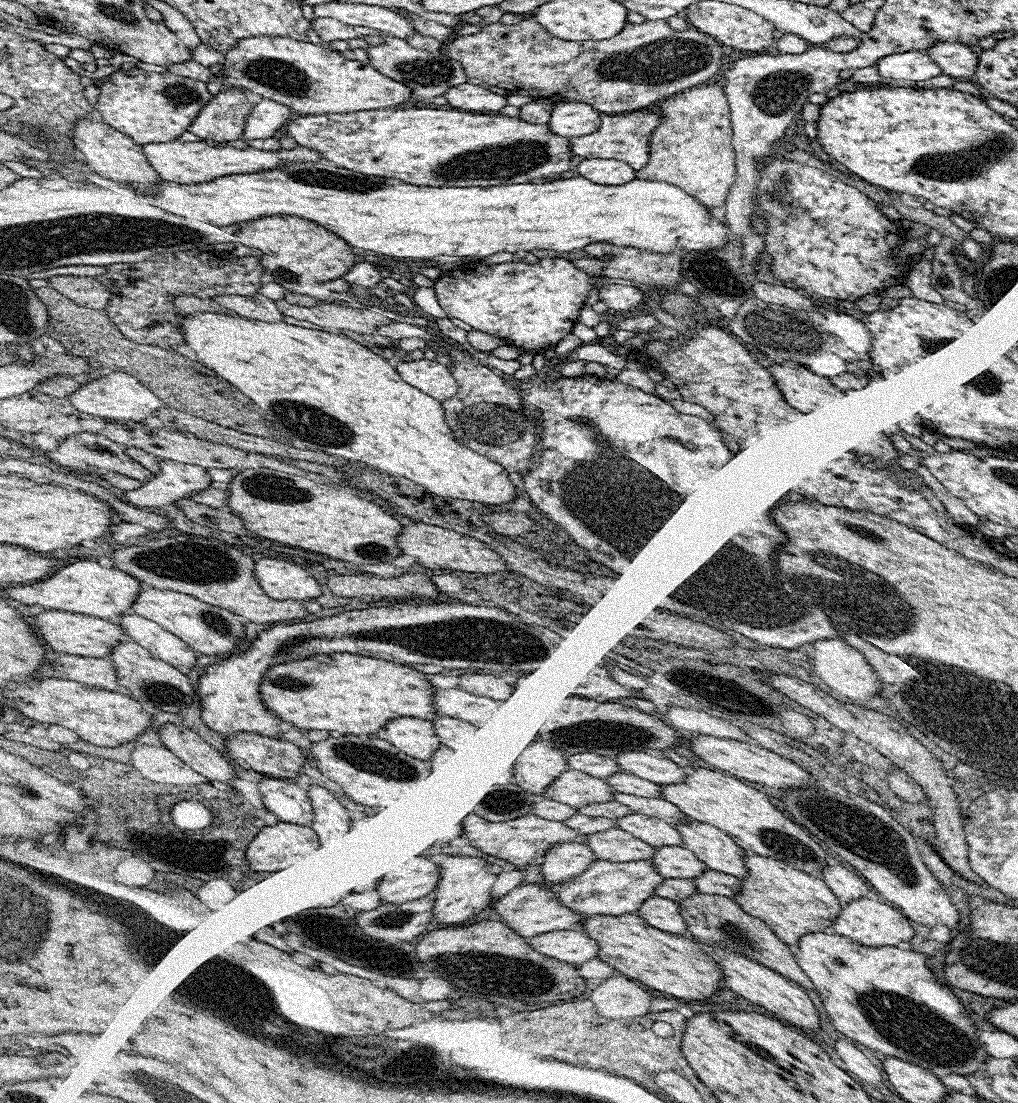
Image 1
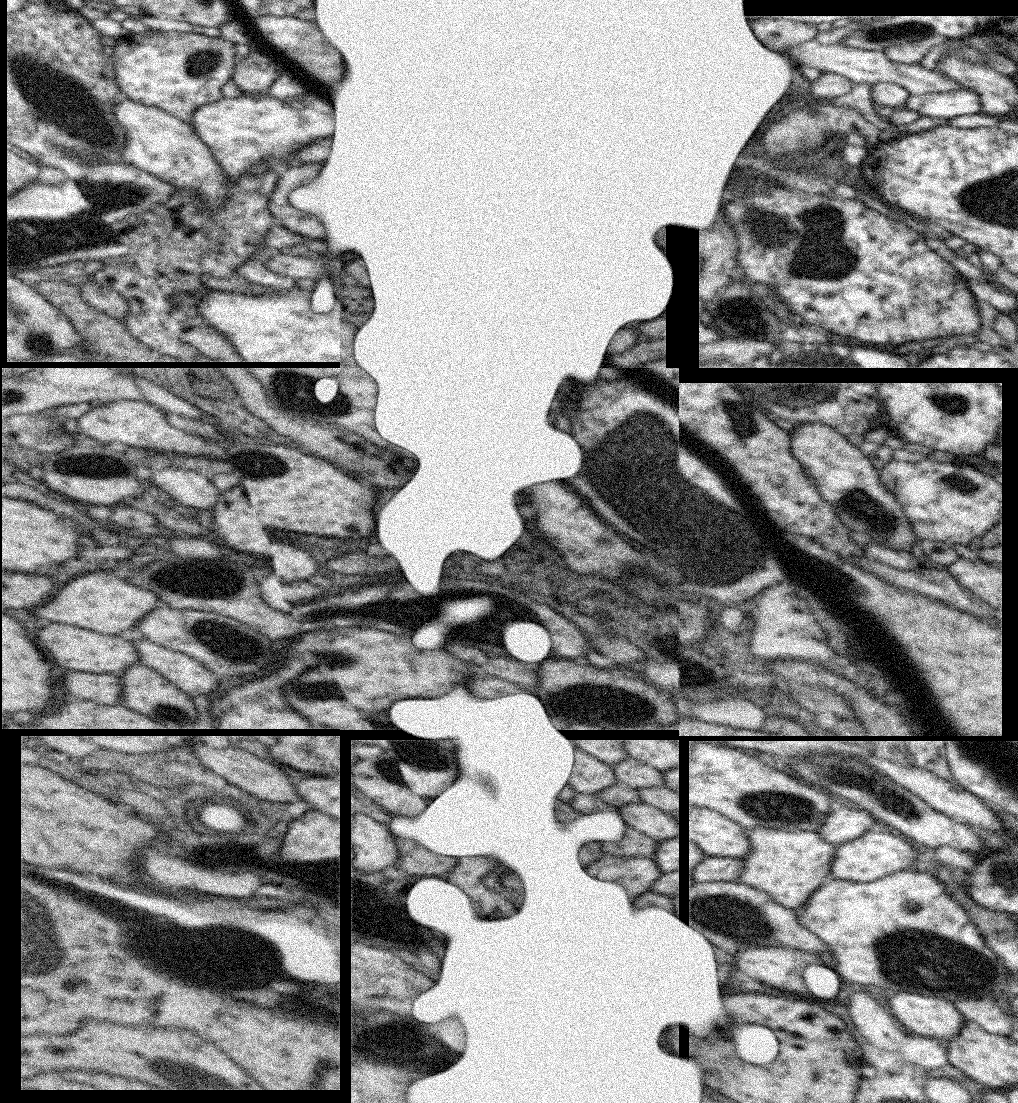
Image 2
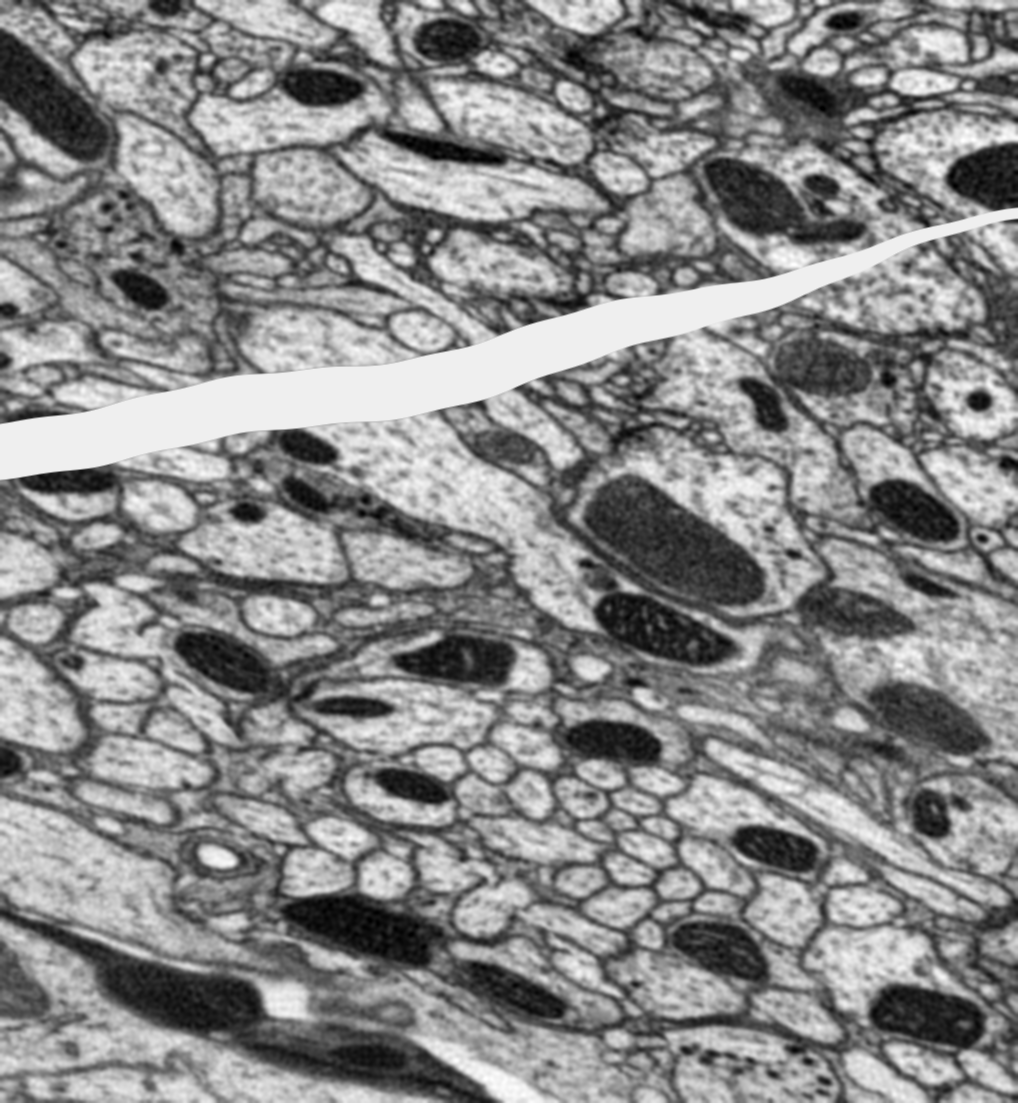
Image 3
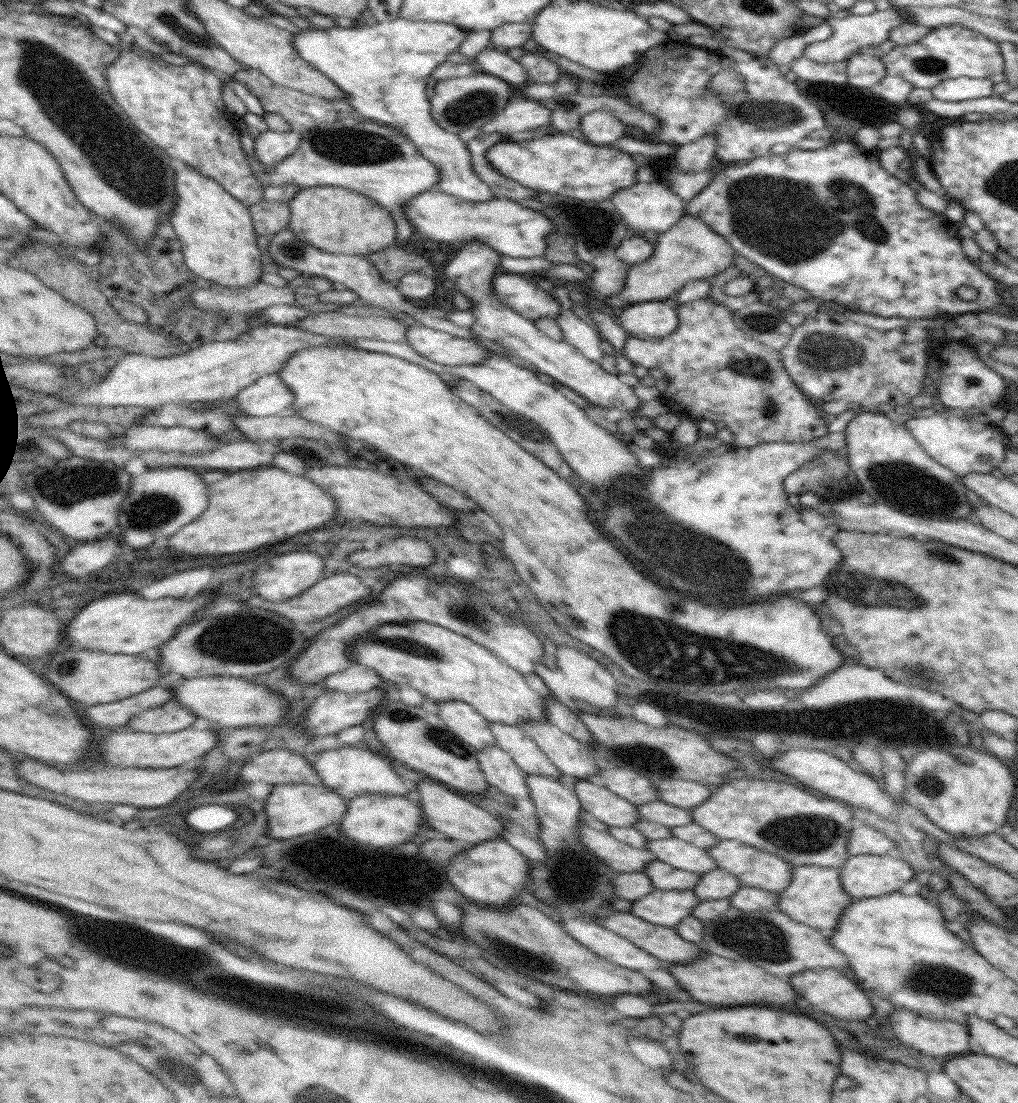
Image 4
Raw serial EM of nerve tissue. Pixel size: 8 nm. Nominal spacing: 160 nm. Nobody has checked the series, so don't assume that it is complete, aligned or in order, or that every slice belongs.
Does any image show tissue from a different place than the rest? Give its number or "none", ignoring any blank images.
none

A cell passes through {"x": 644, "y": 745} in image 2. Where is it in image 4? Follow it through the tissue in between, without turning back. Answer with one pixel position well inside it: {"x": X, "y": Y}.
{"x": 681, "y": 792}

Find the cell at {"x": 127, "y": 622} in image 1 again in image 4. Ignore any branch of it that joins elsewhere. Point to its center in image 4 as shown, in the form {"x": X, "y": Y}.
{"x": 233, "y": 701}

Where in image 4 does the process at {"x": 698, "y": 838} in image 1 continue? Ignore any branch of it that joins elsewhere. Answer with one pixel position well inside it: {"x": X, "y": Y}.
{"x": 754, "y": 868}

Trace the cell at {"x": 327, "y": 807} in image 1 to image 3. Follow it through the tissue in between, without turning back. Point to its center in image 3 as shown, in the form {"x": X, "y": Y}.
{"x": 381, "y": 877}

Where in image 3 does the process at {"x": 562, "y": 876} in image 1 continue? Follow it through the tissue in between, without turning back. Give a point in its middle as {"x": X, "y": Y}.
{"x": 576, "y": 882}

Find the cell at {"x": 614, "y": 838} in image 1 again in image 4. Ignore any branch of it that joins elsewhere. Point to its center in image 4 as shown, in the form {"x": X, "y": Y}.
{"x": 664, "y": 876}

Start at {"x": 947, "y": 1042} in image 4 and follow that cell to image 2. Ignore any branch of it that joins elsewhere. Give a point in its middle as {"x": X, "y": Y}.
{"x": 938, "y": 1019}

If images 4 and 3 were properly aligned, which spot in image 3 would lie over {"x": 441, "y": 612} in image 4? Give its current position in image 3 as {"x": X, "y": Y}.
{"x": 433, "y": 667}

